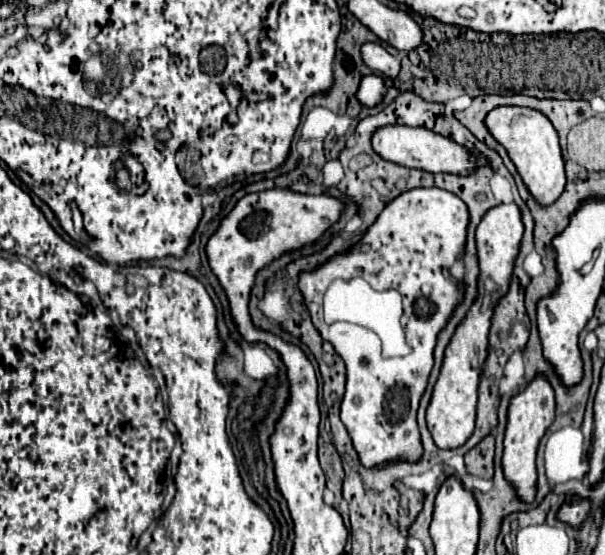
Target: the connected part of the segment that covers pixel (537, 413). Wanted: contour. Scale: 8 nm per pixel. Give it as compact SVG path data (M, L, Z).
M535 374L535 378L527 384L527 388L509 400L507 410L507 430L505 430L505 452L503 452L503 472L513 486L517 486L517 494L525 498L527 502L535 496L535 482L537 482L537 470L535 470L535 454L541 436L551 426L555 418L555 396L549 380L545 374Z

